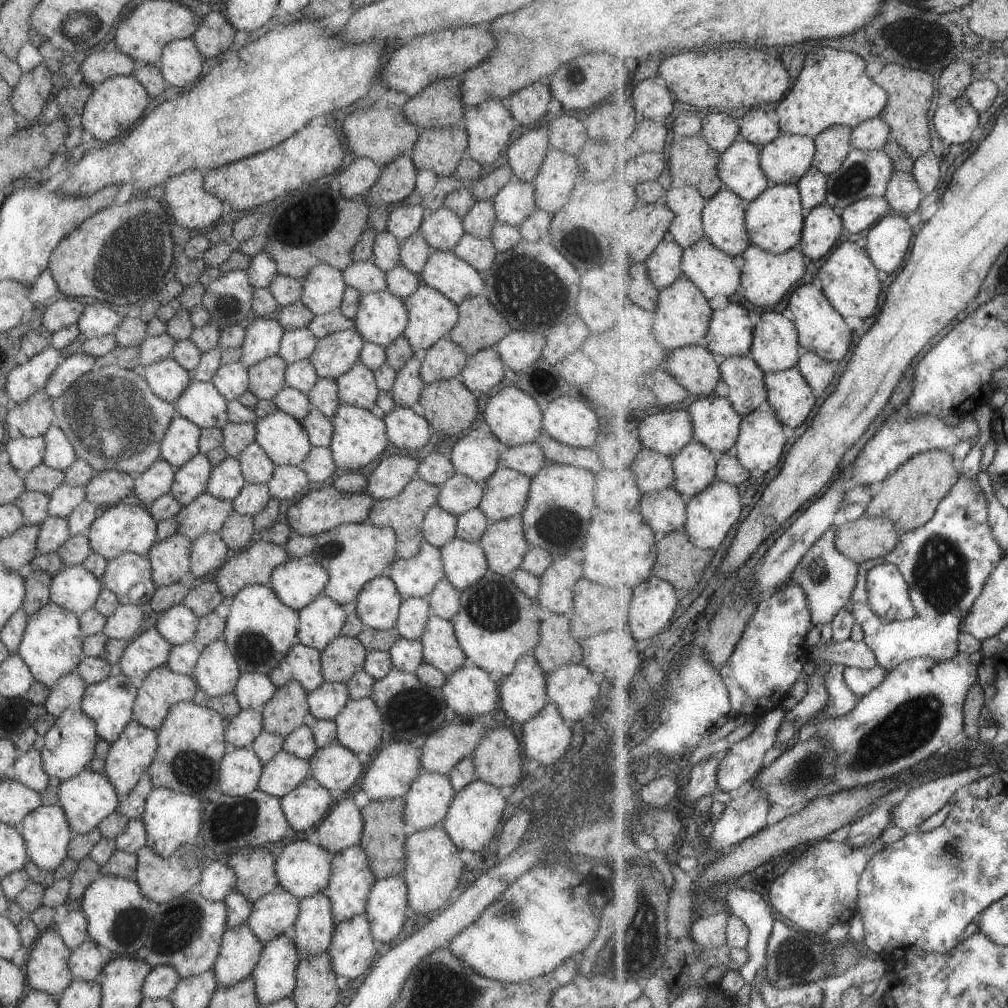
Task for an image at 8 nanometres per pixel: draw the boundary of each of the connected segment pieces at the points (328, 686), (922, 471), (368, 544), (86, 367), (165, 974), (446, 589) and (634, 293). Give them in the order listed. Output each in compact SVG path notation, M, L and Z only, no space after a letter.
M323 681L306 693L308 714L321 720L333 720L348 700L346 683Z
M927 451L915 455L909 459L901 468L890 474L879 486L871 501L865 505L865 514L871 518L886 518L892 520L899 529L914 531L925 526L936 515L939 503L952 491L960 479L958 462L953 460L951 453L947 451Z
M365 522L343 523L314 536L311 556L328 574L321 594L348 609L363 584L379 576L395 560L396 536L387 527L376 527Z
M73 353L60 361L43 385L42 390L45 391L47 396L54 399L67 387L70 387L80 376L91 370L94 370L94 357L83 353Z
M157 965L145 976L140 991L143 999L164 999L167 998L177 983L180 976L169 965Z
M443 577L424 598L428 602L428 613L450 621L459 610L460 592Z
M634 262L630 268L628 295L631 302L642 306L645 310L655 312L658 307L660 290L655 286L644 263Z

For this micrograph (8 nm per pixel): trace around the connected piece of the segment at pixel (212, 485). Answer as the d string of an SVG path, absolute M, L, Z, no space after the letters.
M225 457L212 467L204 491L215 498L230 501L245 483L236 457Z

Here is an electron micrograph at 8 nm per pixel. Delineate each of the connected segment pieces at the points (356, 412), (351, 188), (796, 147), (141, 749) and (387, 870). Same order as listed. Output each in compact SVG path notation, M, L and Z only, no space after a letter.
M338 403L334 415L330 418L332 437L328 444L332 461L337 468L358 471L371 464L387 446L383 421L376 418L370 411L345 403Z
M354 157L352 162L339 174L338 193L346 199L363 196L364 192L377 180L380 169L365 157Z
M782 133L778 139L772 143L761 147L760 163L769 180L775 185L797 184L807 172L809 168L814 166L814 158L816 155L816 141L813 137L787 135Z
M129 721L109 745L102 773L115 789L118 800L137 784L156 753L156 734L135 721Z
M403 797L369 800L360 809L363 830L361 831L358 845L366 854L370 871L375 880L399 875L404 867L404 842L406 834L402 819L403 809Z

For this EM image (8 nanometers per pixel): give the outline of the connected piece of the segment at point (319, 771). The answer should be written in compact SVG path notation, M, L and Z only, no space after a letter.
M335 742L316 748L308 758L308 775L325 788L347 792L359 780L363 763L350 750Z

